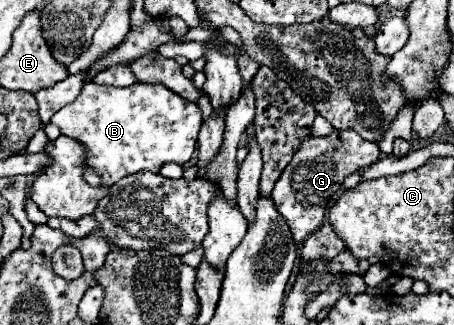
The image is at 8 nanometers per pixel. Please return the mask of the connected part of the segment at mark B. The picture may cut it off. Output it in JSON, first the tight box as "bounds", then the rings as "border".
{"bounds":[50,82,202,186],"border":[[[86,82],[82,86],[78,98],[74,102],[66,104],[64,108],[60,108],[52,116],[50,122],[56,124],[64,136],[80,140],[86,146],[88,166],[92,166],[100,172],[104,186],[112,186],[122,176],[128,176],[132,172],[140,172],[140,170],[158,172],[160,166],[166,162],[186,164],[196,150],[198,132],[200,132],[200,124],[202,124],[202,110],[198,108],[196,102],[190,102],[190,100],[178,96],[176,92],[172,92],[170,88],[166,88],[162,84],[136,82],[132,86],[118,88],[118,86],[106,86],[106,84],[98,86],[94,82]]]}

